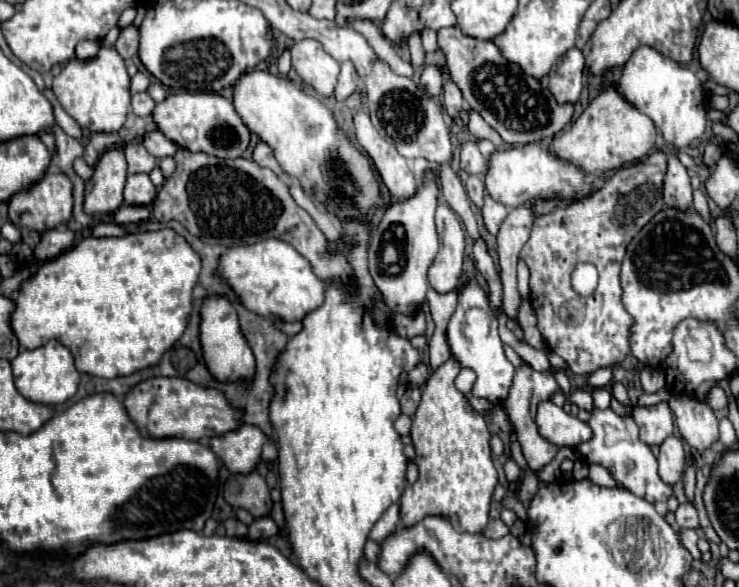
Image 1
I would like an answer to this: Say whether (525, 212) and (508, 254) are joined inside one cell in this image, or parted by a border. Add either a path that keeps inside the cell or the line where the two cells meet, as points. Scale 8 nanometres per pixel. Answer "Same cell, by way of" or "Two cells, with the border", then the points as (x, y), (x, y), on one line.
Same cell, by way of (506, 224)

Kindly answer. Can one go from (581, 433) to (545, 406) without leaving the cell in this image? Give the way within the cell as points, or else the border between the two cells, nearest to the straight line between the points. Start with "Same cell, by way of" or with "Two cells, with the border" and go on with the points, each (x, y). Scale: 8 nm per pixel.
Same cell, by way of (584, 430), (559, 415)

